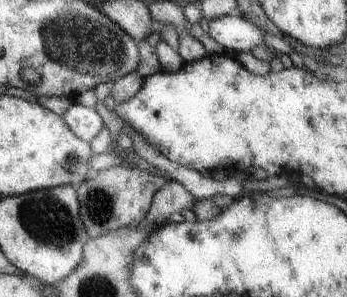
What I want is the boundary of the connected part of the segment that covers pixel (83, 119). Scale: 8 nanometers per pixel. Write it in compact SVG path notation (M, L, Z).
M73 101L61 115L74 135L90 143L102 129L102 118L92 108Z

